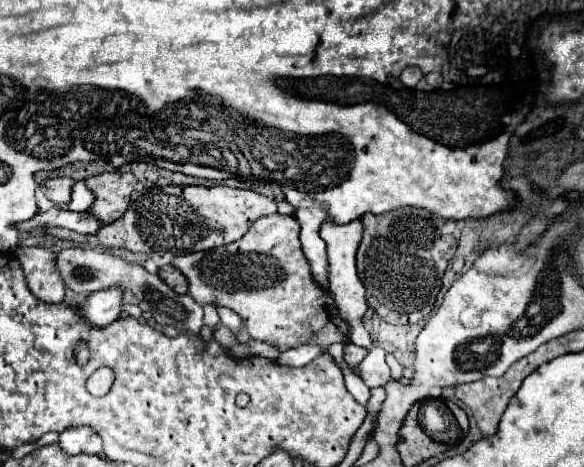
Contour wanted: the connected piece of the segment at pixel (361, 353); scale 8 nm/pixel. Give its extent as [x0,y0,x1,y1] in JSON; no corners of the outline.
[345,344,367,366]

